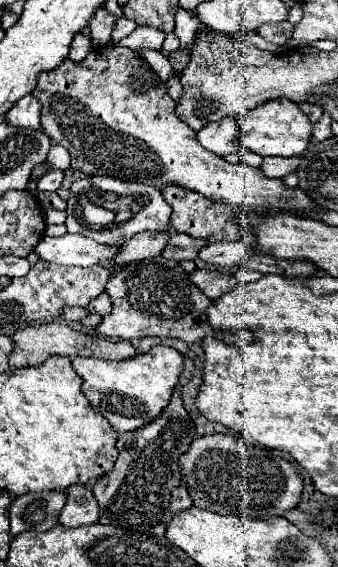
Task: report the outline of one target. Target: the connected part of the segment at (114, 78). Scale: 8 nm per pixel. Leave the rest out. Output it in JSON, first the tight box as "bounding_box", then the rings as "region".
{"bounding_box":[33,44,315,210],"region":[[[107,44],[107,46],[97,46],[93,48],[87,58],[83,62],[73,62],[71,58],[65,58],[63,64],[59,64],[55,70],[49,70],[49,72],[43,72],[39,74],[37,78],[37,86],[33,90],[33,96],[39,98],[41,102],[41,126],[43,130],[53,138],[55,144],[61,144],[69,150],[71,154],[71,168],[77,170],[77,172],[83,172],[83,174],[105,174],[105,176],[117,176],[117,178],[123,178],[123,180],[137,180],[137,182],[143,182],[143,184],[151,184],[155,186],[157,190],[161,190],[163,186],[167,184],[179,184],[179,186],[185,186],[185,188],[191,188],[195,192],[201,192],[203,196],[207,198],[213,198],[213,200],[223,200],[227,204],[237,204],[237,206],[265,206],[269,204],[269,208],[275,208],[275,210],[307,210],[307,208],[315,208],[315,204],[303,194],[303,190],[299,188],[287,188],[283,184],[283,180],[273,180],[273,178],[267,178],[263,176],[263,172],[259,168],[251,168],[243,162],[239,164],[229,164],[225,162],[223,158],[207,152],[199,142],[197,142],[197,134],[195,130],[191,130],[185,122],[181,122],[177,116],[175,116],[175,100],[167,94],[167,88],[165,84],[161,82],[161,78],[157,76],[157,72],[152,69],[148,69],[145,60],[141,59],[141,56],[135,52],[135,50],[129,50],[129,48],[123,48],[123,46],[113,46],[113,44]]]}

